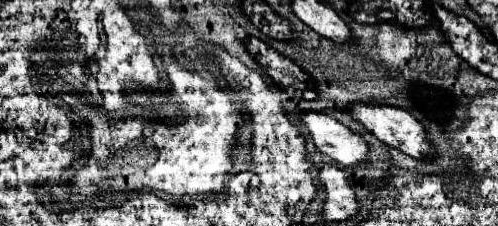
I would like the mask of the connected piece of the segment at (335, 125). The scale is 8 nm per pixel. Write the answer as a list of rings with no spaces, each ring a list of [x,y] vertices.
[[[307,112],[301,116],[301,122],[307,126],[313,144],[335,162],[357,166],[369,160],[367,142],[339,120],[321,112]]]

